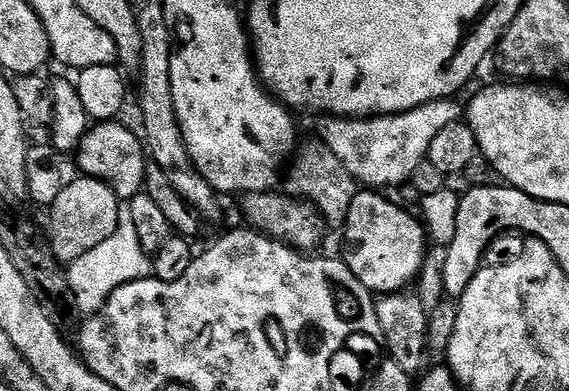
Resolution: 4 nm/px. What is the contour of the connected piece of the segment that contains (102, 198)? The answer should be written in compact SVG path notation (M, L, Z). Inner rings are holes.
M80 177L62 187L49 210L52 222L49 243L53 255L62 264L73 262L97 248L114 234L120 218L121 200L109 184L100 178Z

